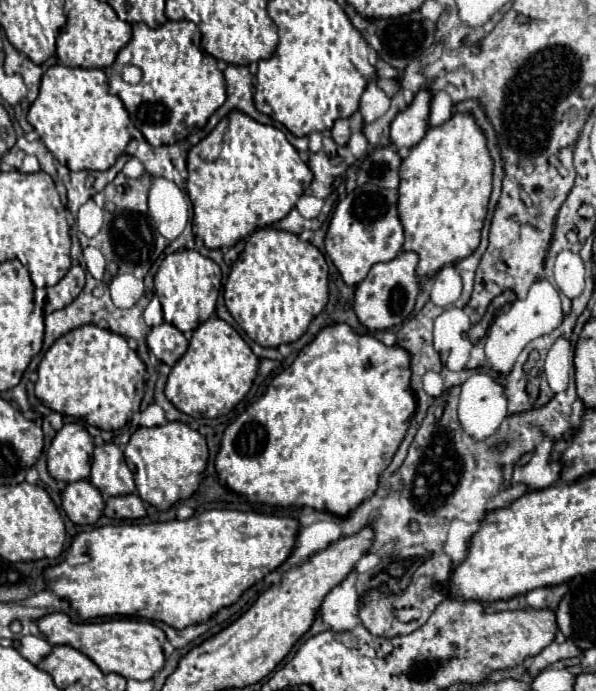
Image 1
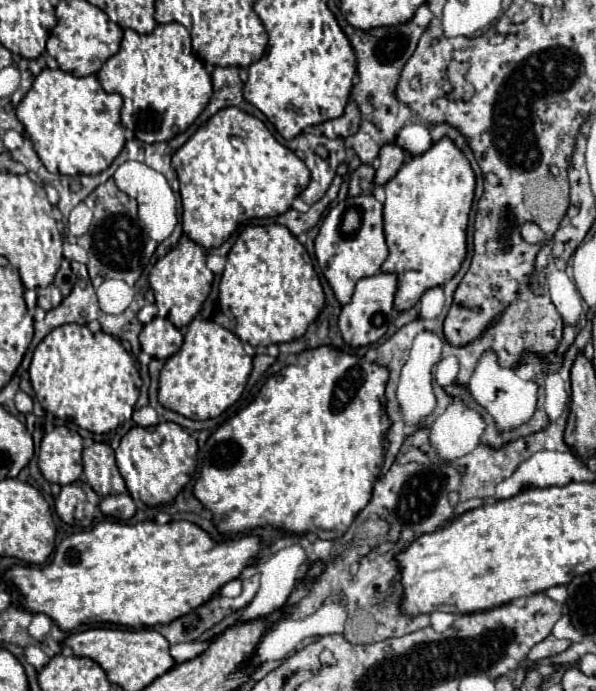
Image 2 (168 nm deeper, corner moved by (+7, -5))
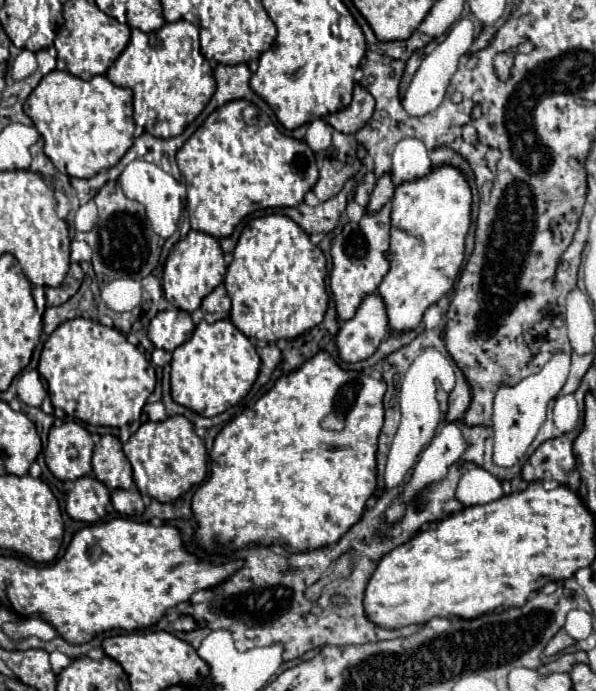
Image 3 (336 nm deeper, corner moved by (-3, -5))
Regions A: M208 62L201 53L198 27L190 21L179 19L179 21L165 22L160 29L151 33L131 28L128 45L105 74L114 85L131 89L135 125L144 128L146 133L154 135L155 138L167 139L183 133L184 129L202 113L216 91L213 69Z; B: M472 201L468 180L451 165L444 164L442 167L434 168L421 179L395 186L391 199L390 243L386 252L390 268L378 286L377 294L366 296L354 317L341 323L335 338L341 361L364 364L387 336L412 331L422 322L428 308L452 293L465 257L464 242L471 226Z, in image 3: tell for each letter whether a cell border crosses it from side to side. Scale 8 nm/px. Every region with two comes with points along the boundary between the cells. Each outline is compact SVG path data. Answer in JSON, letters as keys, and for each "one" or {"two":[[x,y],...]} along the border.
{"A":"one","B":{"two":[[377,293],[385,309],[387,327],[390,333]]}}

